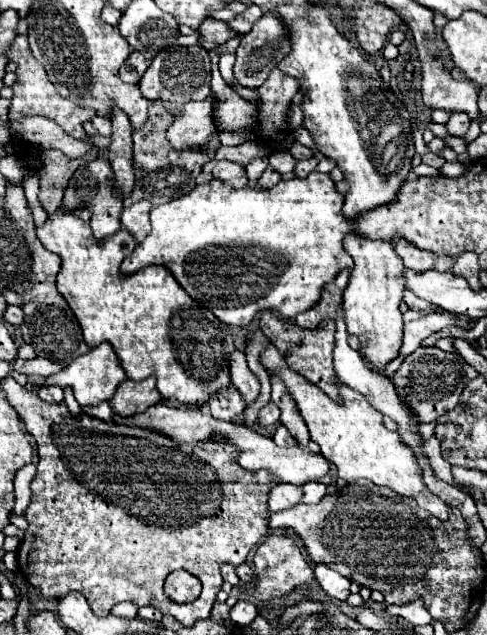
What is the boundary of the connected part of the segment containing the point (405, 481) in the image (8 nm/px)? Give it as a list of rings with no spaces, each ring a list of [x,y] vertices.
[[[269,345],[261,353],[261,363],[267,371],[271,371],[273,375],[283,379],[283,383],[287,385],[289,393],[293,395],[293,399],[297,403],[299,413],[303,415],[303,419],[309,427],[311,439],[315,443],[319,443],[321,455],[337,467],[337,475],[341,479],[353,481],[353,479],[363,477],[363,479],[373,481],[375,485],[385,485],[399,495],[413,497],[419,503],[419,507],[423,507],[431,515],[447,521],[449,505],[427,489],[427,485],[421,479],[421,469],[417,467],[417,459],[415,459],[413,451],[409,451],[409,447],[405,447],[405,443],[401,443],[401,437],[395,431],[389,431],[383,425],[383,415],[375,407],[371,407],[371,403],[361,393],[351,391],[347,385],[341,385],[341,397],[345,403],[343,405],[335,403],[319,387],[305,381],[303,375],[293,371],[285,363],[285,359],[279,355],[275,345]]]

